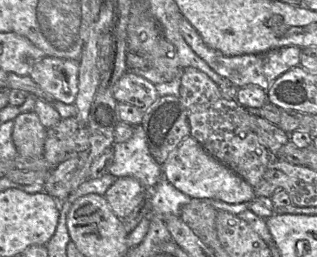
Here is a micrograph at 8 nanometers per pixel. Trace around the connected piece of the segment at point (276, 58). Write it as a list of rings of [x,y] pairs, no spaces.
[[[182,17],[179,21],[179,30],[190,48],[202,58],[212,70],[223,78],[227,78],[237,87],[241,88],[247,85],[256,85],[267,91],[272,84],[290,69],[299,66],[301,49],[295,46],[286,46],[276,48],[261,54],[245,54],[239,56],[226,56],[220,51],[209,47],[196,29]]]

